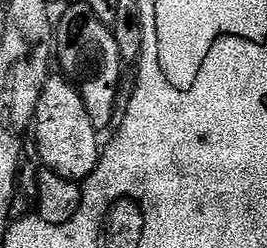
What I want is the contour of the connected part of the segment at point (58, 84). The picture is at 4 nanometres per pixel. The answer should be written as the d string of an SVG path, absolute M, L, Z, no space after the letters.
M65 76L54 77L47 77L46 84L42 87L38 111L35 112L32 123L32 138L34 134L38 141L38 154L42 157L41 165L45 169L81 183L98 166L100 132L92 124L78 87Z

